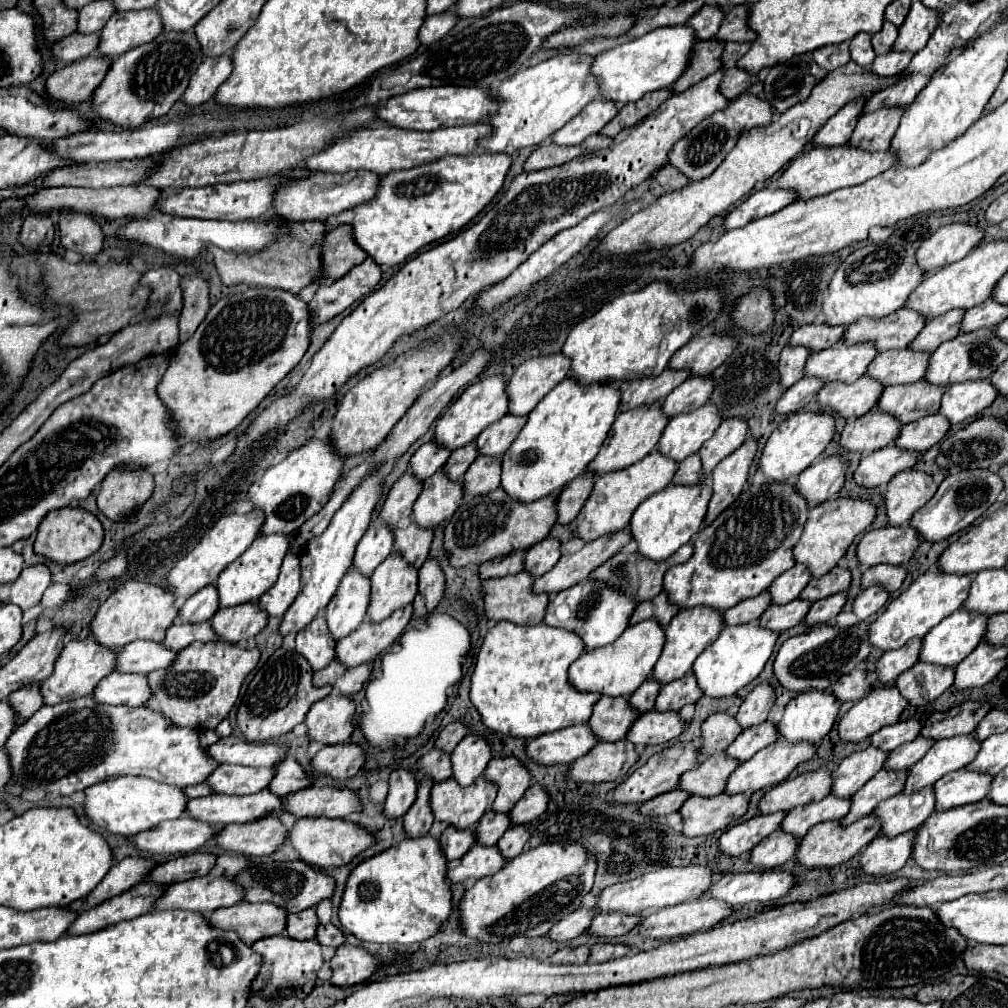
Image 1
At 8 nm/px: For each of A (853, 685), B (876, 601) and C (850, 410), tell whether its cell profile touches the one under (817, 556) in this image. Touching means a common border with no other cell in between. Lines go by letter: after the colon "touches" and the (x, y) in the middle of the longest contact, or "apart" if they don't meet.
A: apart
B: apart
C: apart

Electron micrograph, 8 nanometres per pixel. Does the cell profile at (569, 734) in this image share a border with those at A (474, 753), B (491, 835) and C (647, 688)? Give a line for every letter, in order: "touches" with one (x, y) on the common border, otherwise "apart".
A: apart
B: apart
C: apart

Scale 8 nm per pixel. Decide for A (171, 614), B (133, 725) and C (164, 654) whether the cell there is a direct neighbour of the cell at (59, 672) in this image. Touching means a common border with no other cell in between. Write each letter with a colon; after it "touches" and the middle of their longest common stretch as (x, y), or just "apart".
A: touches (103, 645)
B: touches (68, 701)
C: touches (116, 660)

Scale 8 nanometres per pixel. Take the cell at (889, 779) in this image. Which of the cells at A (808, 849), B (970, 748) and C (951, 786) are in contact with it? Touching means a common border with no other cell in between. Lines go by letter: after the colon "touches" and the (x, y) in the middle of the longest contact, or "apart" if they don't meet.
A: touches (854, 821)
B: touches (906, 781)
C: apart

